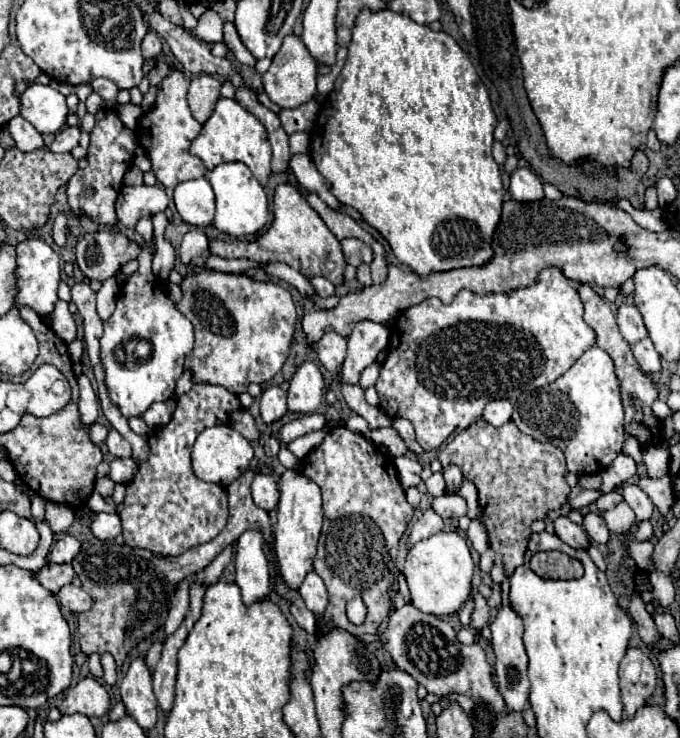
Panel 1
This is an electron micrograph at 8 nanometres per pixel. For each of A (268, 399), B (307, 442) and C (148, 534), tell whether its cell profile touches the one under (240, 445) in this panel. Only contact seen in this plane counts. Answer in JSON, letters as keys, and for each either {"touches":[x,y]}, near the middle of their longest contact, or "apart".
{"A":"apart","B":"apart","C":{"touches":[191,453]}}

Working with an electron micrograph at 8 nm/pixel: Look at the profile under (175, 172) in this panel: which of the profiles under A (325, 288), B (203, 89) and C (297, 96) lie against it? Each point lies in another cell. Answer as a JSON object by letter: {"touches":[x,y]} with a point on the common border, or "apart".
{"A":"apart","B":{"touches":[189,105]},"C":"apart"}

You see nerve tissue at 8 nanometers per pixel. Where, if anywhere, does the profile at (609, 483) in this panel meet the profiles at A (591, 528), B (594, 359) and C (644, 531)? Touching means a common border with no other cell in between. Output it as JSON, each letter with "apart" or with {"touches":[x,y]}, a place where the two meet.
{"A":"apart","B":{"touches":[611,462]},"C":"apart"}

